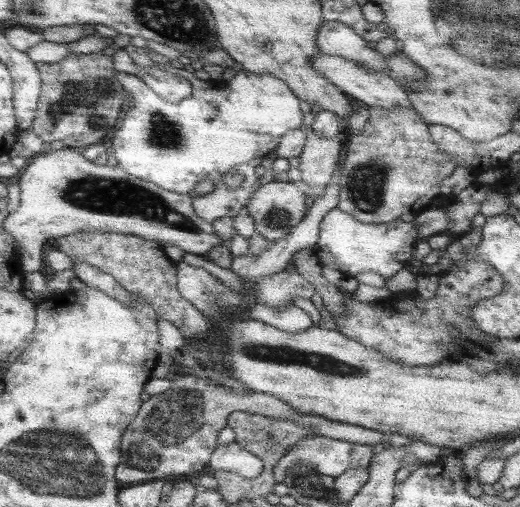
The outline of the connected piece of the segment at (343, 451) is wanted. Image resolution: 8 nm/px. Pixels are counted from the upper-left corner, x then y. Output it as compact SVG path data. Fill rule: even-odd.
M319 435L302 437L301 440L277 461L273 468L273 475L276 483L281 483L289 467L293 467L295 464L301 464L309 467L309 469L315 471L315 473L336 478L350 469L357 469L358 467L363 469L368 468L372 455L371 445L351 443Z

